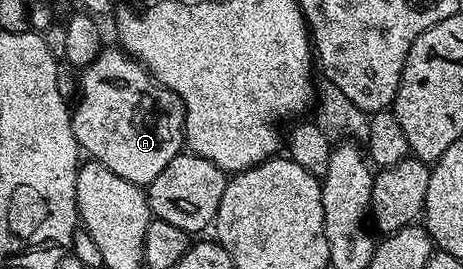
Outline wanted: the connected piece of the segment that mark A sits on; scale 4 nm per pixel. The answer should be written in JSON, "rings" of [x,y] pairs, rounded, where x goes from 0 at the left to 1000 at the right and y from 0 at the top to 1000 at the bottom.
{"rings":[[[225,178],[190,245],[177,249],[171,290],[171,383],[153,409],[158,506],[171,528],[173,561],[203,599],[227,610],[235,639],[253,639],[261,669],[279,669],[289,691],[311,699],[339,669],[356,610],[374,595],[400,543],[404,420],[391,357],[317,271],[317,257],[263,178]]]}

